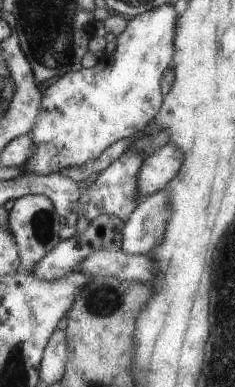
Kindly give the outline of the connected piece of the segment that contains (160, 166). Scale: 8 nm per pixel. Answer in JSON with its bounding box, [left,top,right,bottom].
[136,144,181,200]

